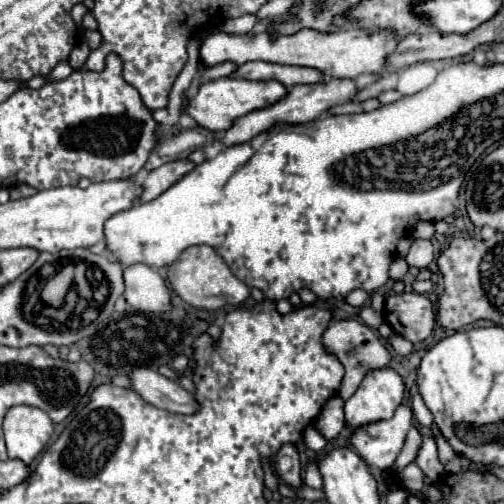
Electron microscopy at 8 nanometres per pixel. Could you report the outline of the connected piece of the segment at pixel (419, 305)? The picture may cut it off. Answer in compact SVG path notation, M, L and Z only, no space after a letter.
M417 292L391 294L385 300L385 320L395 334L411 342L423 342L433 332L433 304Z

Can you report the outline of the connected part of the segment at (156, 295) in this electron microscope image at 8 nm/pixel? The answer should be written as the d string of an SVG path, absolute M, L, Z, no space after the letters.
M133 264L125 268L125 300L145 314L161 314L171 310L171 292L157 270L147 264Z

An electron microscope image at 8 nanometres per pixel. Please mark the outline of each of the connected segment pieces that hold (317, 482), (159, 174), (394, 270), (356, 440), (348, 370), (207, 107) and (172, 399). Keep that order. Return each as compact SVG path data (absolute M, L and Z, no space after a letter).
M309 462L307 468L305 468L305 484L311 486L311 488L323 488L323 476L319 472L319 466L317 462Z
M175 160L159 166L157 170L149 172L143 182L143 196L137 202L151 202L161 196L167 188L171 188L177 180L181 180L187 172L191 172L195 164L191 160Z
M395 258L395 260L391 262L391 268L389 268L389 276L391 276L393 280L403 280L403 276L407 274L407 270L409 270L407 262L405 262L403 258Z
M399 406L391 420L381 420L357 428L351 442L357 454L371 466L387 470L399 456L405 436L413 426L413 412L409 406Z
M355 318L331 322L329 328L327 328L325 334L323 334L323 344L325 344L325 348L327 348L329 352L333 352L333 354L341 360L341 364L345 366L345 378L343 378L341 390L339 390L339 396L341 396L343 400L349 400L349 398L355 394L357 386L361 384L363 376L365 376L369 370L383 368L383 366L391 360L387 348L385 348L385 346L381 344L381 340L379 340L379 336L377 336L369 326L365 326L363 322L359 322L359 320L355 320Z
M219 78L219 80L211 80L207 84L201 84L197 96L189 100L187 114L191 114L199 126L203 126L211 132L223 132L223 130L229 130L237 118L241 118L253 110L271 106L271 104L279 102L283 96L287 96L287 88L277 80L249 82L249 80Z
M135 368L131 372L133 390L143 396L149 404L173 412L173 414L195 414L199 410L199 404L195 396L187 390L183 390L177 382L161 376L155 370L149 368Z

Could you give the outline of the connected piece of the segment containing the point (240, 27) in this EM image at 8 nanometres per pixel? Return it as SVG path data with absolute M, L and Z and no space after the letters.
M247 14L247 16L241 16L241 18L231 18L231 20L225 20L221 24L221 30L225 34L247 34L251 32L251 28L255 26L257 18L253 14Z

